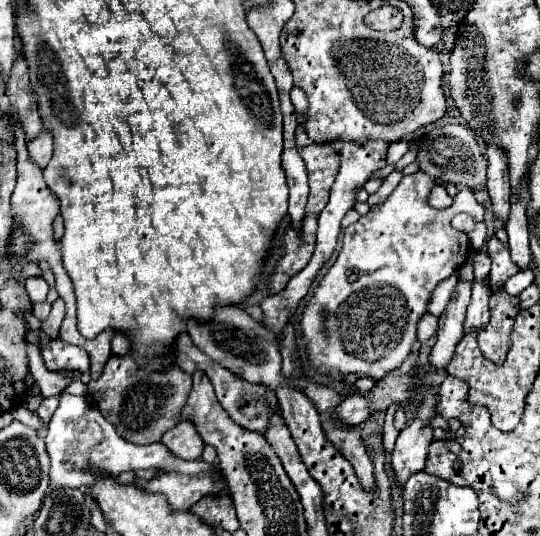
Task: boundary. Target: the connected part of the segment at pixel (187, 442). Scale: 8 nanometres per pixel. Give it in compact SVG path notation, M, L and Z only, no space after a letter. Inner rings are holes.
M183 421L177 423L171 431L167 431L167 435L163 435L161 443L167 443L167 449L179 457L179 459L187 459L187 461L195 461L201 457L203 451L203 439L199 437L195 425L191 421Z

